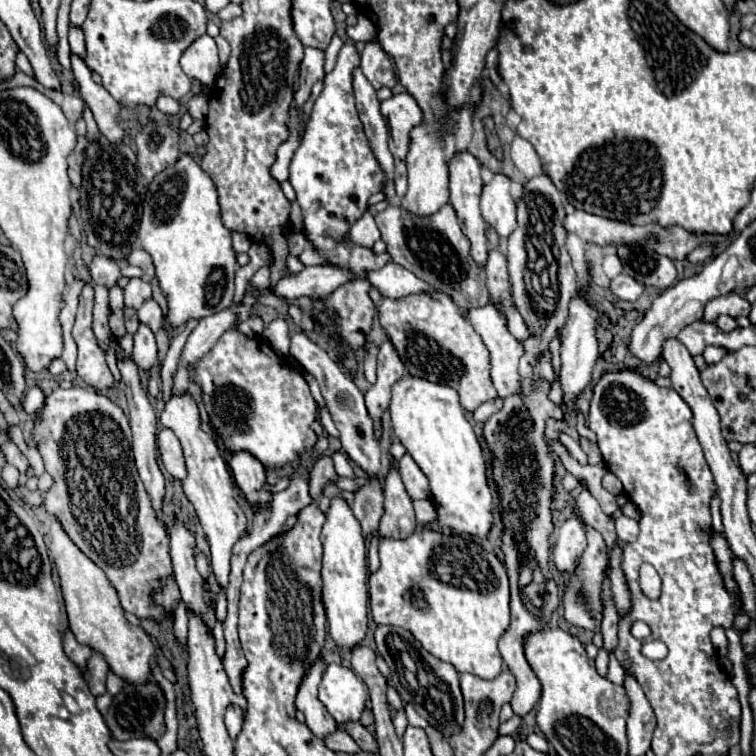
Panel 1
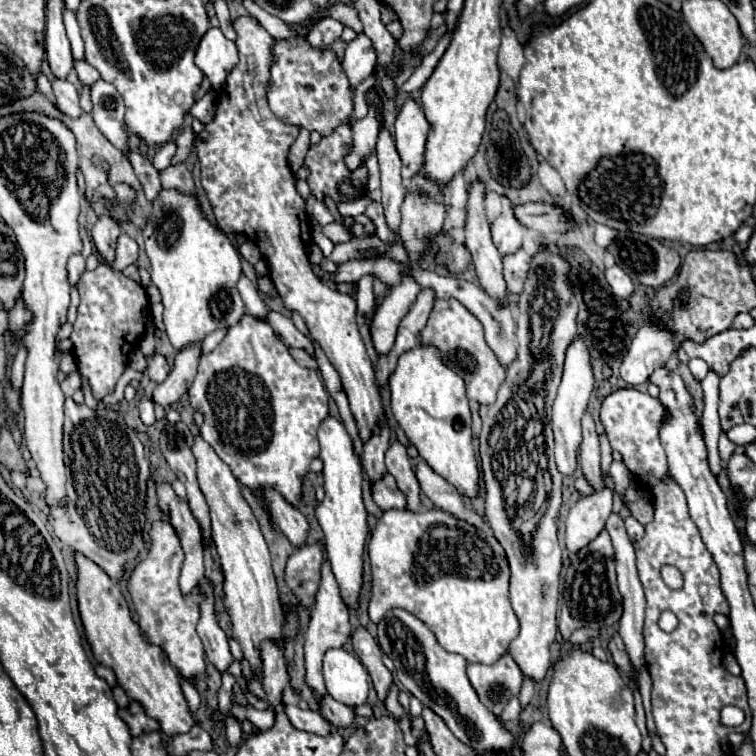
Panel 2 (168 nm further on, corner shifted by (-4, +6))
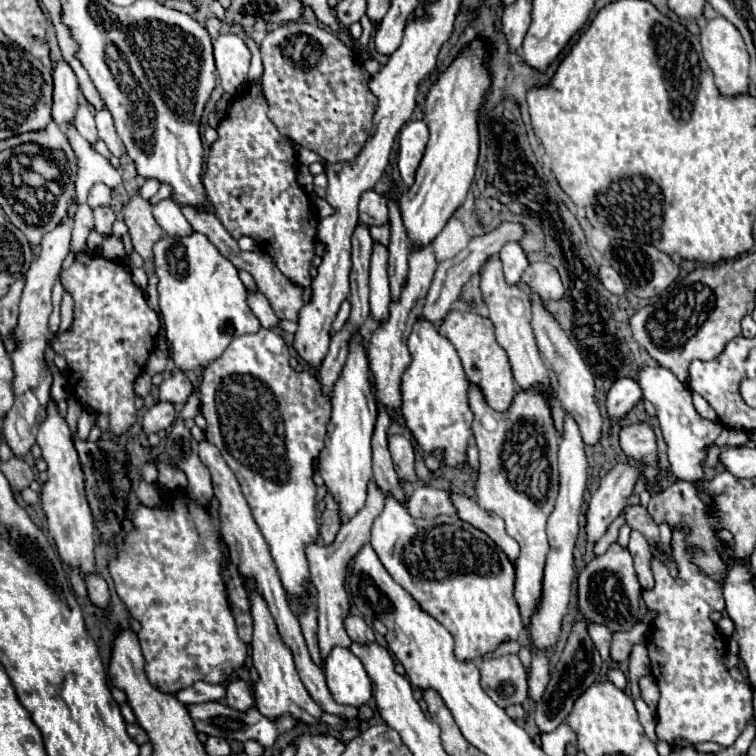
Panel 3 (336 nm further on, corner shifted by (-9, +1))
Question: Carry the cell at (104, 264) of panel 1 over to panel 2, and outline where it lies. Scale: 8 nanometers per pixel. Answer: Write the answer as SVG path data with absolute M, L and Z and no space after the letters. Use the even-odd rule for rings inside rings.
M109 214L99 216L97 222L93 224L91 236L93 236L95 248L103 260L107 260L107 262L115 260L115 240L119 238L119 234L121 234L121 226Z

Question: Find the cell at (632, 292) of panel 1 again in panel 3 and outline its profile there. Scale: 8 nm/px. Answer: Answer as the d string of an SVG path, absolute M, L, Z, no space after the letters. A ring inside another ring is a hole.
M602 265L600 267L600 281L602 281L602 285L610 291L610 293L614 293L614 295L624 295L624 283L620 281L620 275L610 267L610 265Z

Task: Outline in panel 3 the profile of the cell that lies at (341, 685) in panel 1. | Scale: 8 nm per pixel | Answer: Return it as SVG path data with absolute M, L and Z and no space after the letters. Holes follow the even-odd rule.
M334 647L324 665L326 683L336 703L360 707L372 697L372 681L362 661L344 647Z

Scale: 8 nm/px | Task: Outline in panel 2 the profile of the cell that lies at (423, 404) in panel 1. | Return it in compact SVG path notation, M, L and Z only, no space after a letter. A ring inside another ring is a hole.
M417 346L403 352L397 360L397 368L389 376L391 386L391 412L399 426L405 430L411 444L419 450L419 456L447 482L457 486L465 496L477 496L479 492L479 470L471 438L471 412L465 396L463 378L457 376L447 364L443 364L441 354L435 346Z

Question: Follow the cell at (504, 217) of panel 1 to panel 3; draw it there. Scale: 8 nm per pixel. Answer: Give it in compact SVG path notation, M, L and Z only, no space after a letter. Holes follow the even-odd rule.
M510 241L508 245L504 245L502 251L500 251L500 259L502 259L502 265L504 265L506 281L518 285L524 269L528 267L528 257L526 257L524 249L520 247L520 243Z

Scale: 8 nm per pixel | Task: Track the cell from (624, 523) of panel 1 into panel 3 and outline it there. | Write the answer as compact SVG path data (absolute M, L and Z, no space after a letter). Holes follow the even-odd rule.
M632 531L628 551L634 557L634 569L636 569L640 585L644 589L650 589L654 585L654 577L650 571L650 547L648 547L648 541L644 539L644 535L640 531Z

